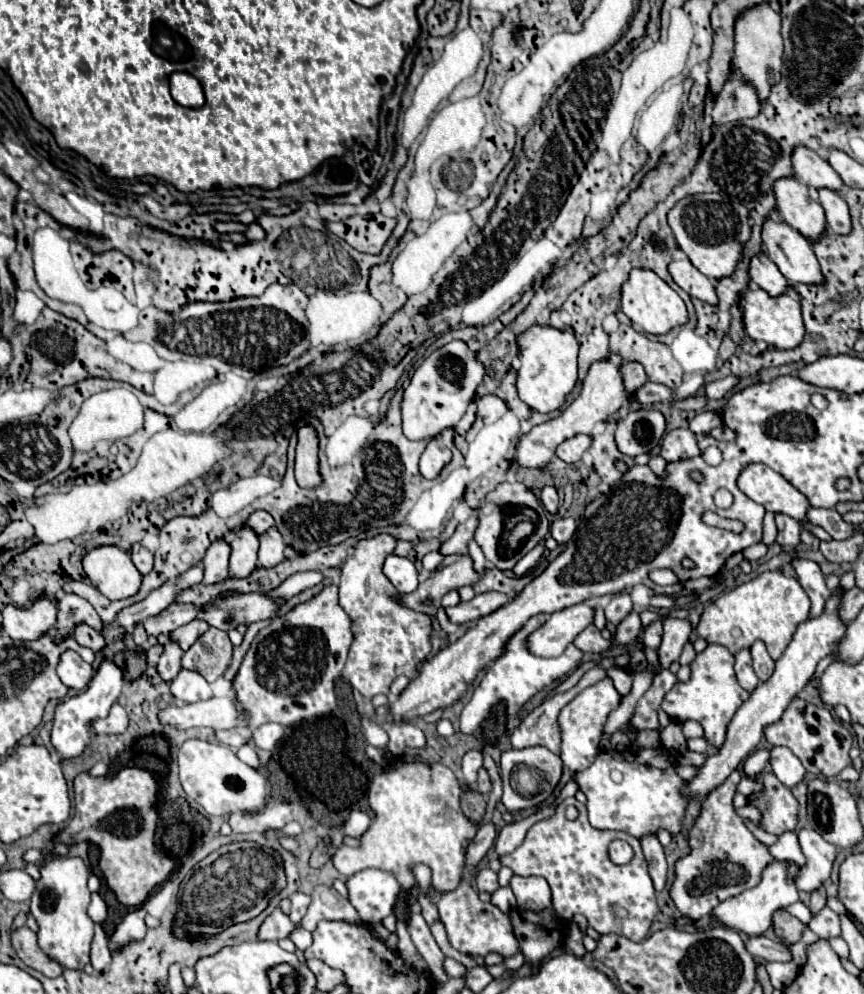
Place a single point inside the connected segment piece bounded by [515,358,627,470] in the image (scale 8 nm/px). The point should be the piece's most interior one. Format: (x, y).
(602, 394)

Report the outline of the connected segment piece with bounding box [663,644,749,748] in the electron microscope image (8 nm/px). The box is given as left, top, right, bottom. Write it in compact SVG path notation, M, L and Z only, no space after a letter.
M709 644L691 664L691 680L689 682L677 682L663 700L663 710L669 714L671 720L683 722L683 720L697 720L703 730L705 738L711 746L721 746L725 742L727 724L731 722L735 710L749 698L749 692L739 686L733 672L733 654L725 646Z

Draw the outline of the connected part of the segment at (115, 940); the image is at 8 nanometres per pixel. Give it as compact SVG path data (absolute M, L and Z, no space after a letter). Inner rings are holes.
M137 908L137 910L129 912L129 914L123 918L123 922L117 926L115 934L111 936L111 948L113 948L113 950L119 950L119 948L125 946L127 942L131 942L131 940L141 940L141 938L145 936L145 932L147 932L147 926L145 926L145 922L143 922L145 914L147 914L145 908Z

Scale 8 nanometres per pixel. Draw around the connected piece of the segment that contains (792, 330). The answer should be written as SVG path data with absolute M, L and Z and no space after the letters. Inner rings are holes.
M753 286L753 288L745 290L745 294L741 298L741 308L743 308L745 332L751 340L763 340L763 342L767 342L769 348L775 348L775 350L791 350L803 342L805 324L803 324L803 316L801 316L801 304L799 304L799 300L791 298L789 294L771 298L767 292Z

